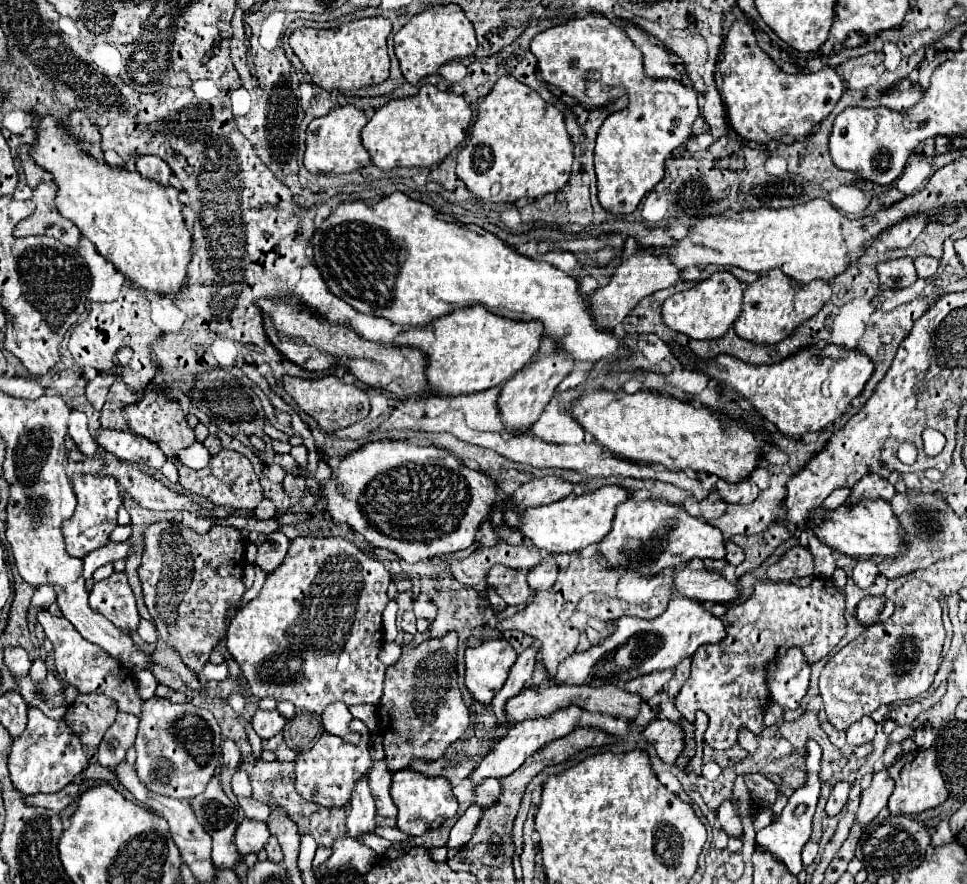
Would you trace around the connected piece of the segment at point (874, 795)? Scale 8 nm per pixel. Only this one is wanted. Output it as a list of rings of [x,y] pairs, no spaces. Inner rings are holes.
[[[886,770],[876,772],[870,786],[862,790],[860,806],[856,812],[856,824],[860,826],[870,824],[878,816],[878,812],[888,804],[892,790],[894,790],[894,780],[886,774]]]

